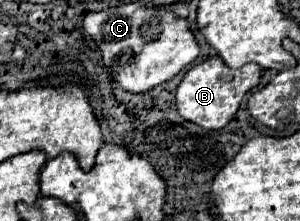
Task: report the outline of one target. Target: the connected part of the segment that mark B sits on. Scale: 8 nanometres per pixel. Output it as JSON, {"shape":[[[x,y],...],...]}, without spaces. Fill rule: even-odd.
{"shape":[[[220,56],[206,58],[202,64],[192,66],[182,78],[182,82],[176,90],[178,114],[184,120],[194,122],[202,128],[220,130],[234,118],[244,94],[250,92],[252,88],[256,88],[258,82],[260,82],[260,66],[258,64],[244,64],[240,70],[230,70],[222,62]]]}

